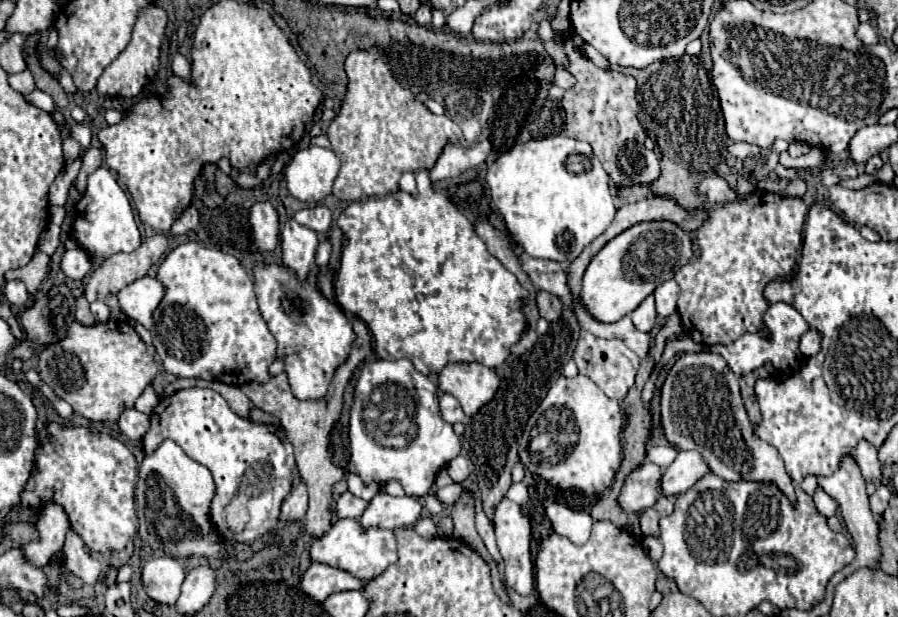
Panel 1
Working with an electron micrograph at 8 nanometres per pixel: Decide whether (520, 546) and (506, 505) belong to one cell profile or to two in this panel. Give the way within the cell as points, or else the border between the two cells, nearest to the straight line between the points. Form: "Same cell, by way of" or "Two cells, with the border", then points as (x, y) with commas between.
Same cell, by way of (513, 524)

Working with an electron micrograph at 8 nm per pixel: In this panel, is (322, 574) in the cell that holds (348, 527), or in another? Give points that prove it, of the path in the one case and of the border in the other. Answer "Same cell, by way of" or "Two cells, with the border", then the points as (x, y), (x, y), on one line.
Two cells, with the border (313, 562), (328, 564), (329, 566), (346, 570), (357, 578), (370, 581)

